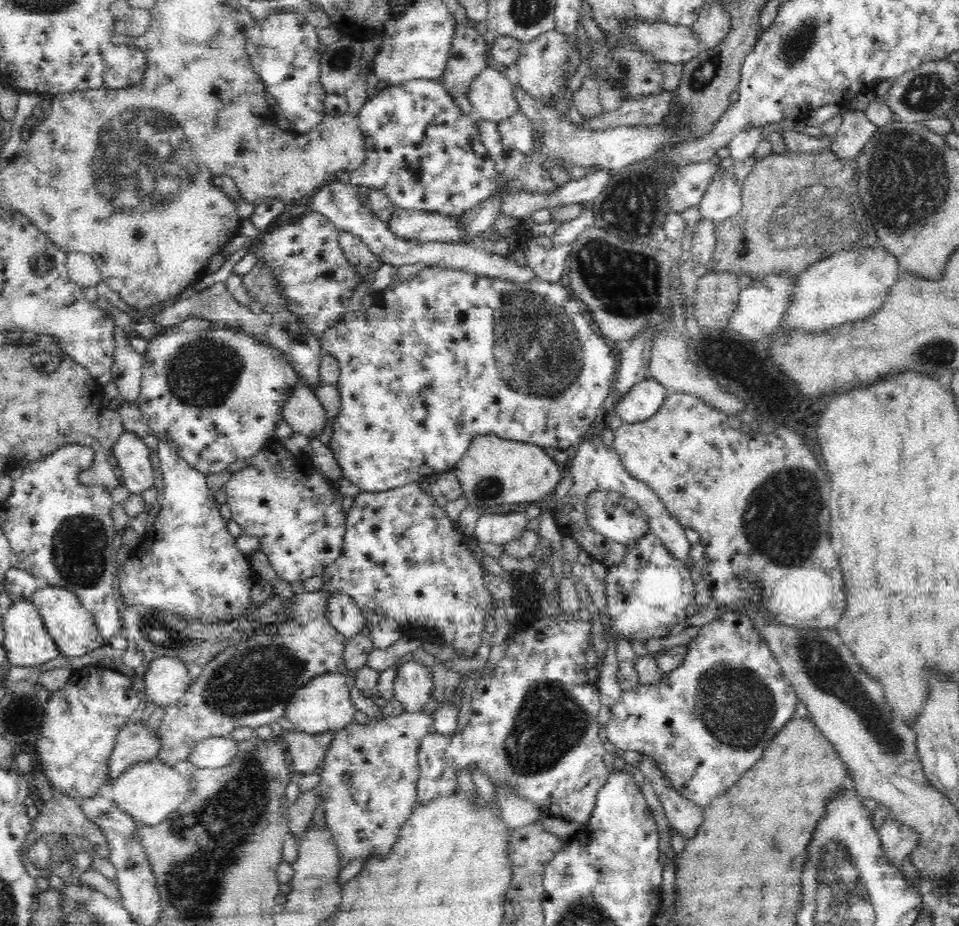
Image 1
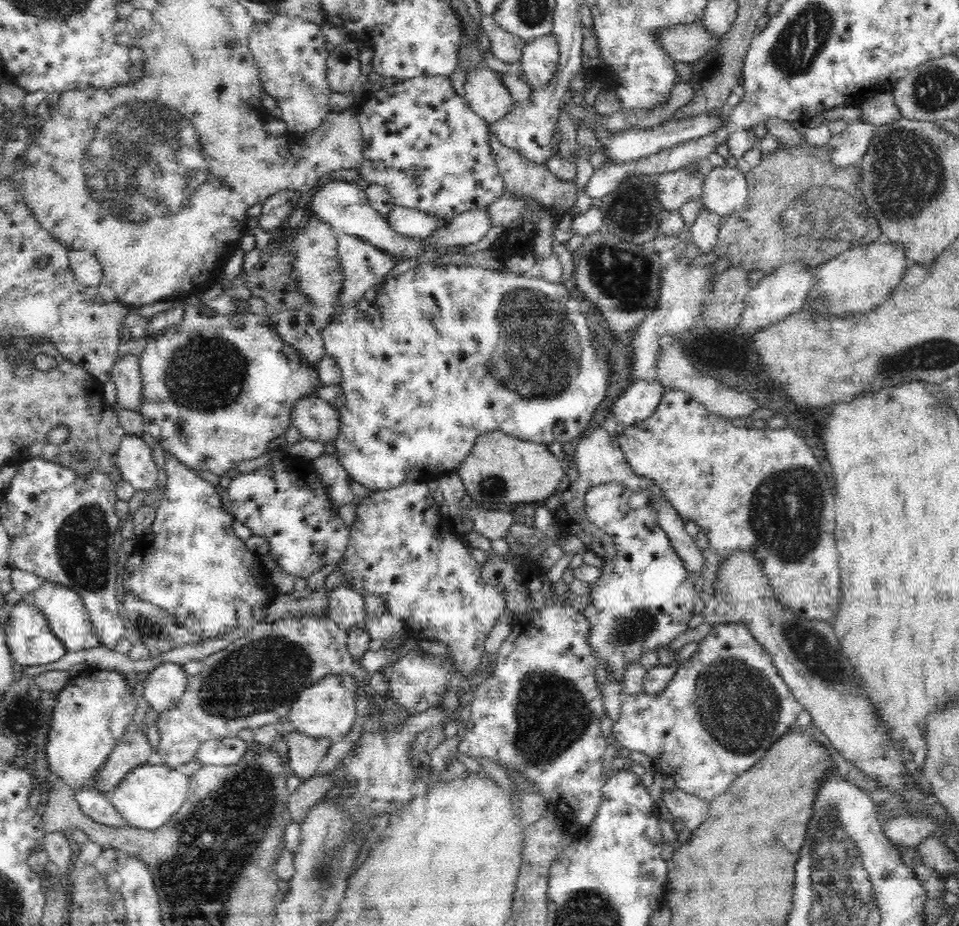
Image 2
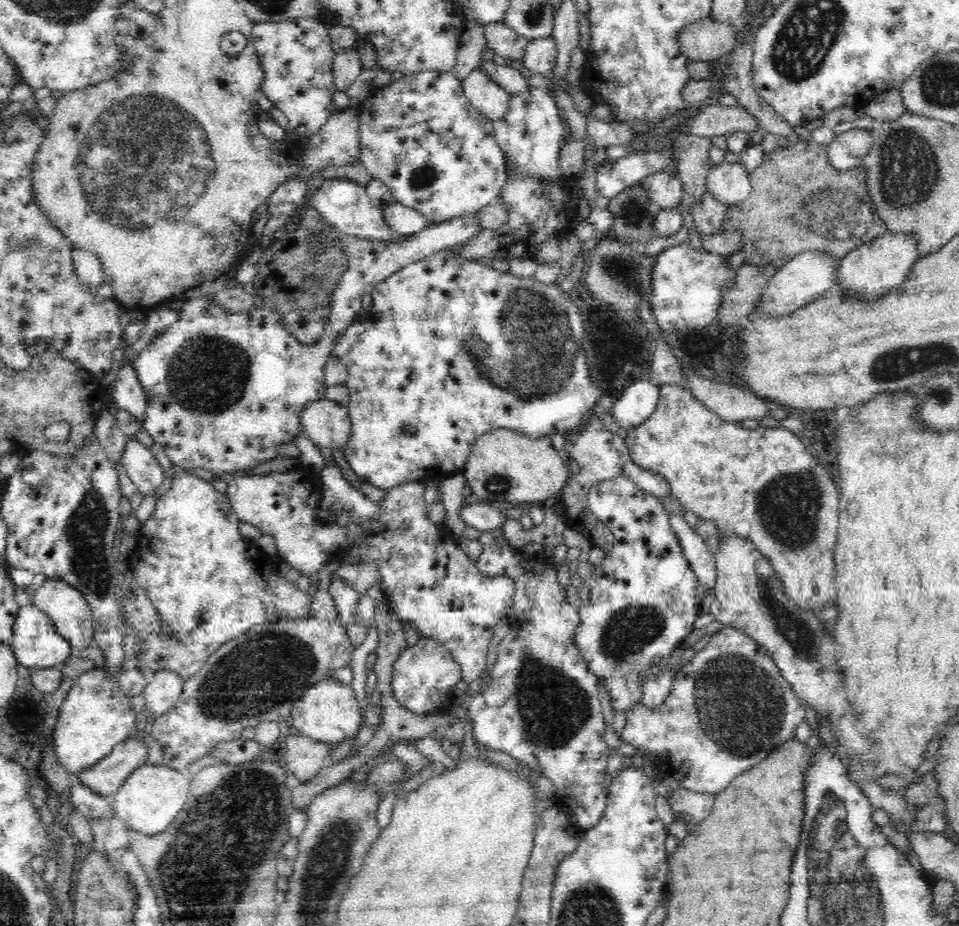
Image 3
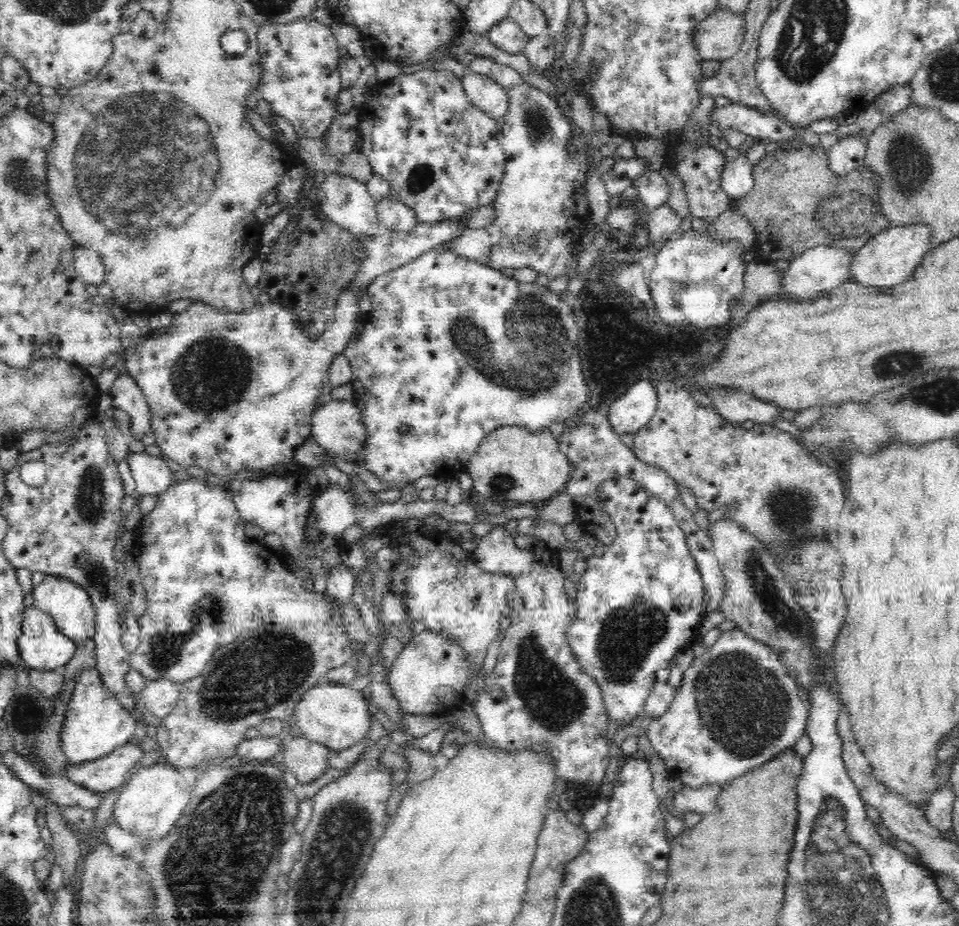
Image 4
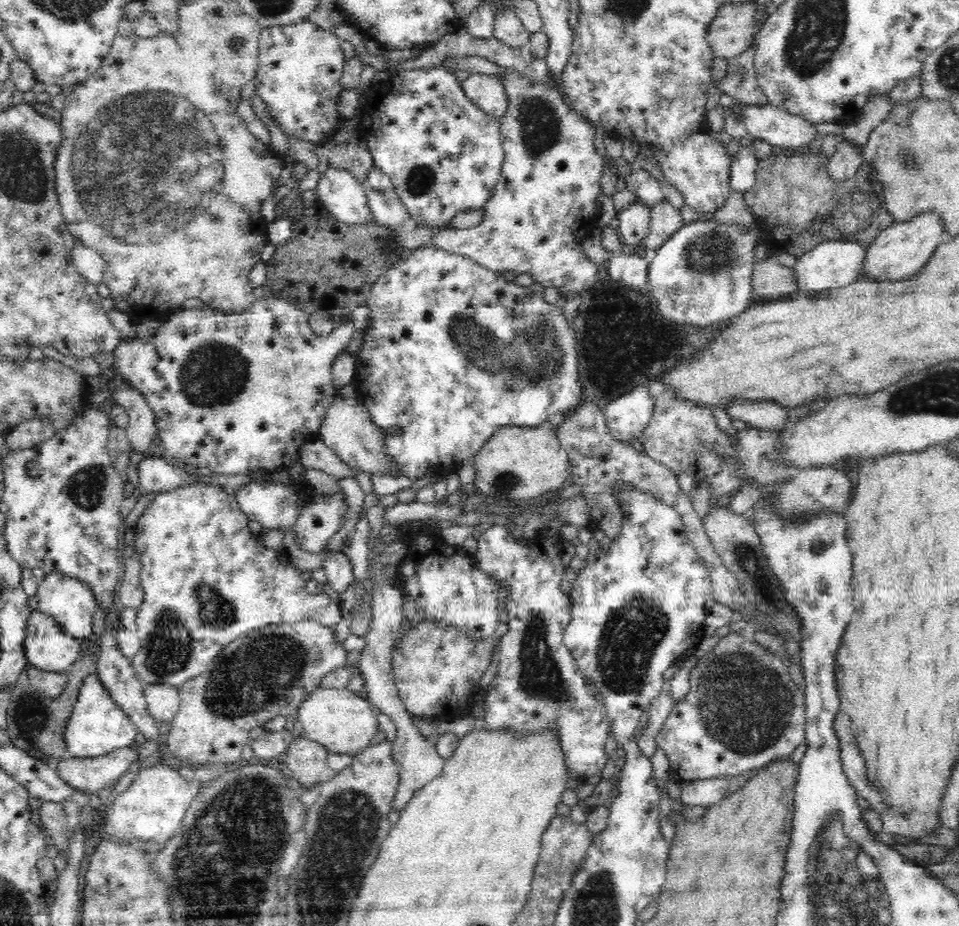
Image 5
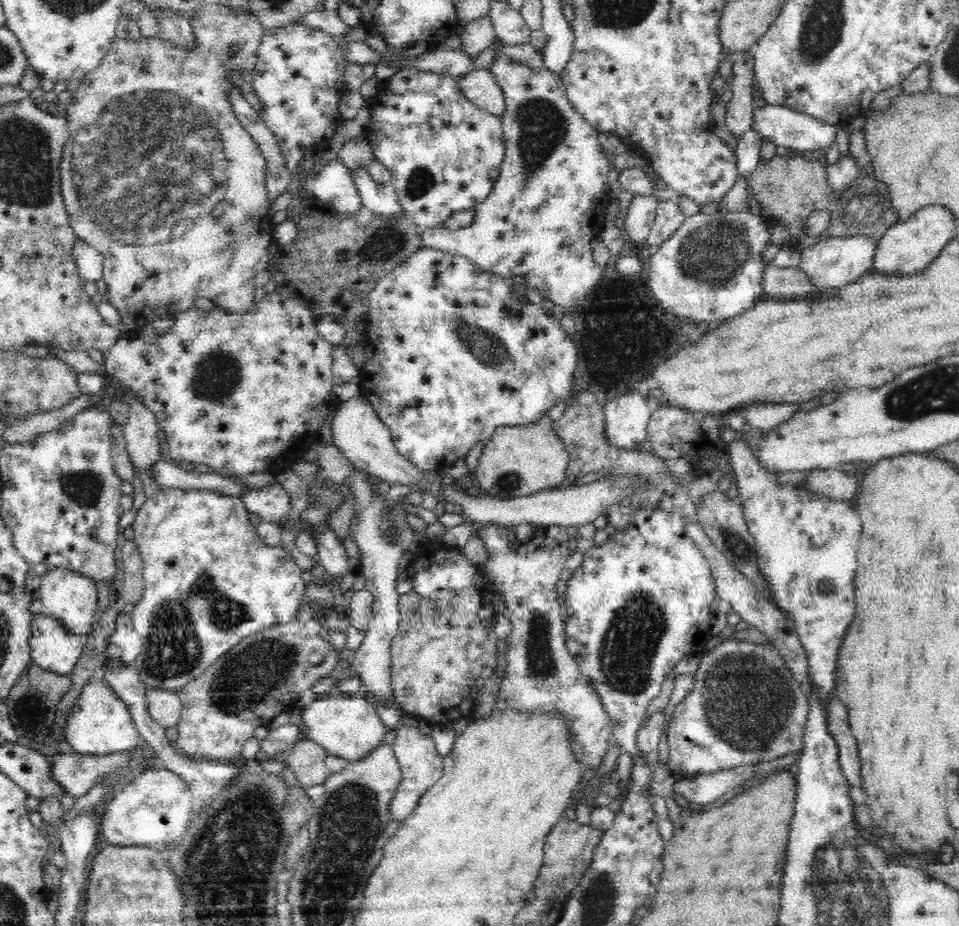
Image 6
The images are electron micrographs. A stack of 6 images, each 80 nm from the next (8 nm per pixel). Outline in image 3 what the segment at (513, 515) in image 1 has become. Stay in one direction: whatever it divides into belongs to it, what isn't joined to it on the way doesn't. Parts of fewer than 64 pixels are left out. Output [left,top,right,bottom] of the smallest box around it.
[461,503,506,532]

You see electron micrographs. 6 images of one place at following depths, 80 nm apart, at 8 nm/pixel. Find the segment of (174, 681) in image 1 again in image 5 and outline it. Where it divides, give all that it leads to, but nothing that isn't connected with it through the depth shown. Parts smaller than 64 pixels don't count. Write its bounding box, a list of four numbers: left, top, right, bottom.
[144,684,180,722]

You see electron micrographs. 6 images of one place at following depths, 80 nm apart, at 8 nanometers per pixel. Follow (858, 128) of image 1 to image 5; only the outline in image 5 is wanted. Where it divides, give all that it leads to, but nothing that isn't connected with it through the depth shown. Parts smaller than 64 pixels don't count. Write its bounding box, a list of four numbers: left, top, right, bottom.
[825,140,864,182]

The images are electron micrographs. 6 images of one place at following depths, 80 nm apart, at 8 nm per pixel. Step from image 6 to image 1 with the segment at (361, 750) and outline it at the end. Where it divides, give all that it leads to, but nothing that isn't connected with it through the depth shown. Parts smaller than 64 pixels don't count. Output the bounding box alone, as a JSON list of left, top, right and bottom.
[285,672,356,735]

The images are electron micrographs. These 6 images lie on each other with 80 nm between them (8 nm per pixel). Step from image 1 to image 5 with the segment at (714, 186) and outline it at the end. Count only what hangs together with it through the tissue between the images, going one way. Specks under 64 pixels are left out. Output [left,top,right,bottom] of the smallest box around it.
[730,143,758,192]

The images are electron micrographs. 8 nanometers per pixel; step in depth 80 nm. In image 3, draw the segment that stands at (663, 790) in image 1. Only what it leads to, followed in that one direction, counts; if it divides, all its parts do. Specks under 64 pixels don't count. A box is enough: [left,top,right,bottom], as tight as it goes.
[667,787,715,824]

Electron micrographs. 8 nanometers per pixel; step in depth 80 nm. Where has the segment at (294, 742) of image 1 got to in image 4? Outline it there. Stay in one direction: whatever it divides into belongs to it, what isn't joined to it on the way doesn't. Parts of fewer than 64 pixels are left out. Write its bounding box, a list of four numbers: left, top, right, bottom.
[283,733,331,784]

